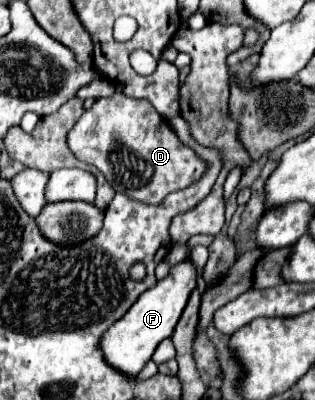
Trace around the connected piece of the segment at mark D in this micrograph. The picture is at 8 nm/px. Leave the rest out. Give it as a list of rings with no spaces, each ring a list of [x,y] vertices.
[[[120,92],[96,100],[80,116],[68,132],[68,148],[78,160],[96,166],[114,192],[144,204],[160,204],[170,192],[186,188],[204,172],[204,162],[178,140],[168,120],[148,100],[134,100]]]

